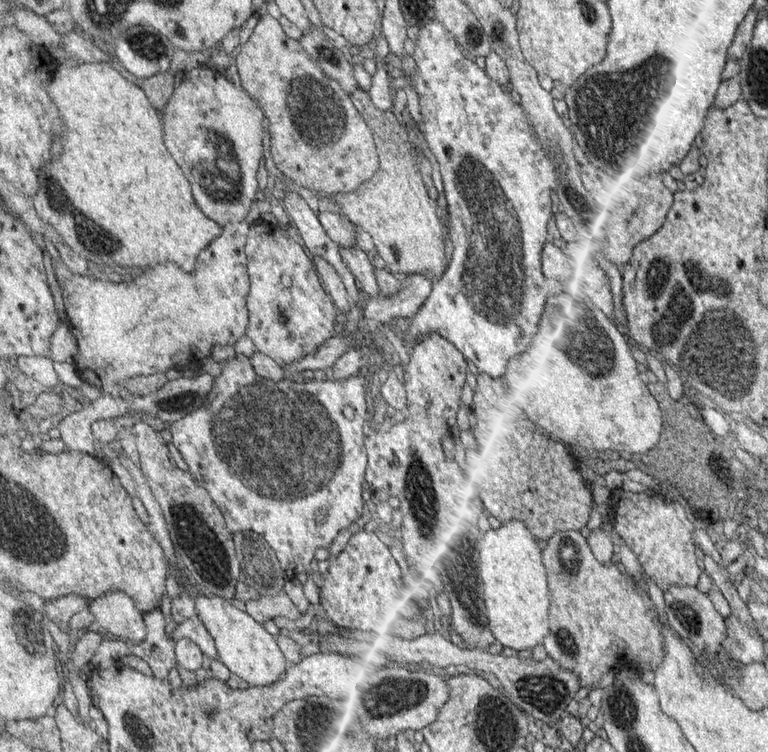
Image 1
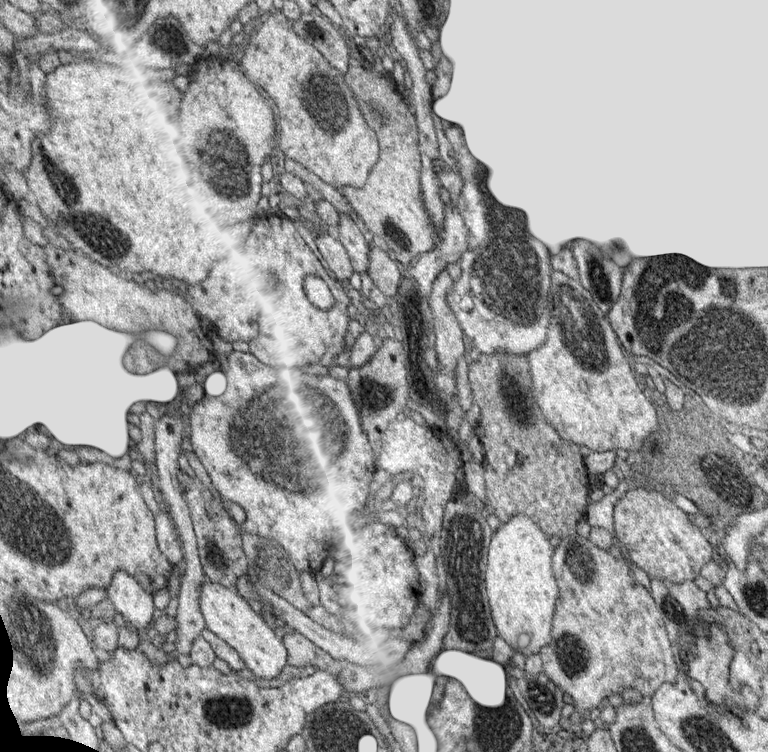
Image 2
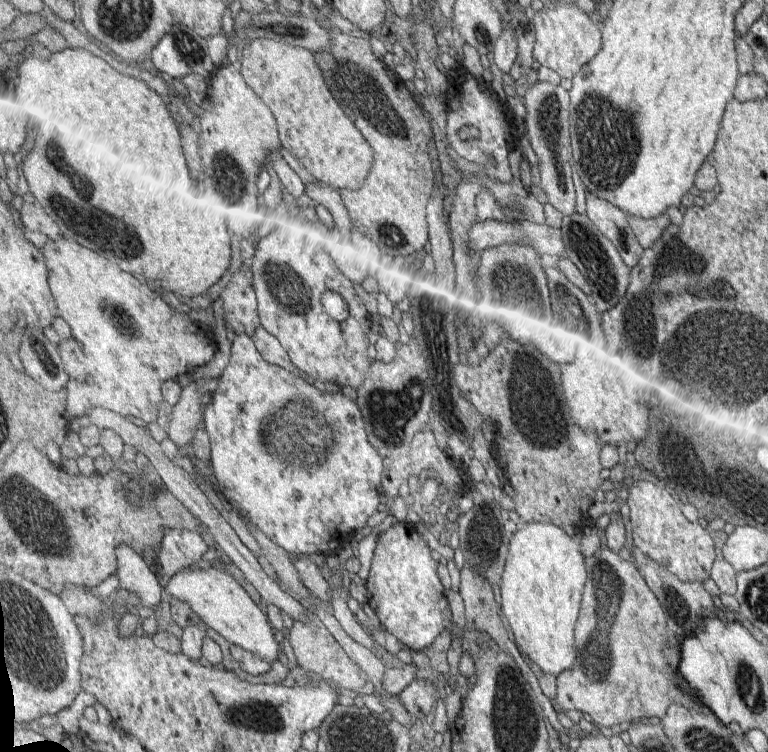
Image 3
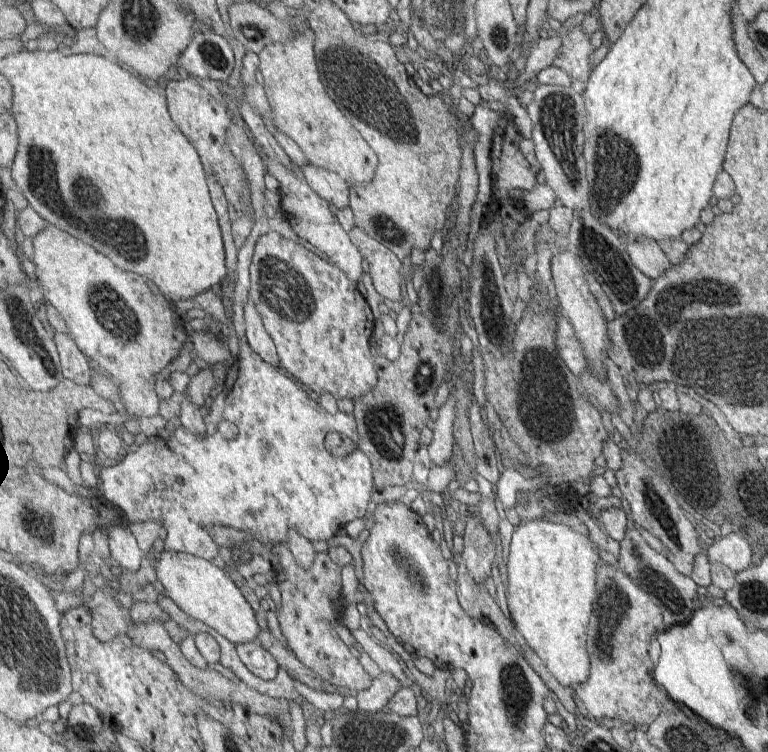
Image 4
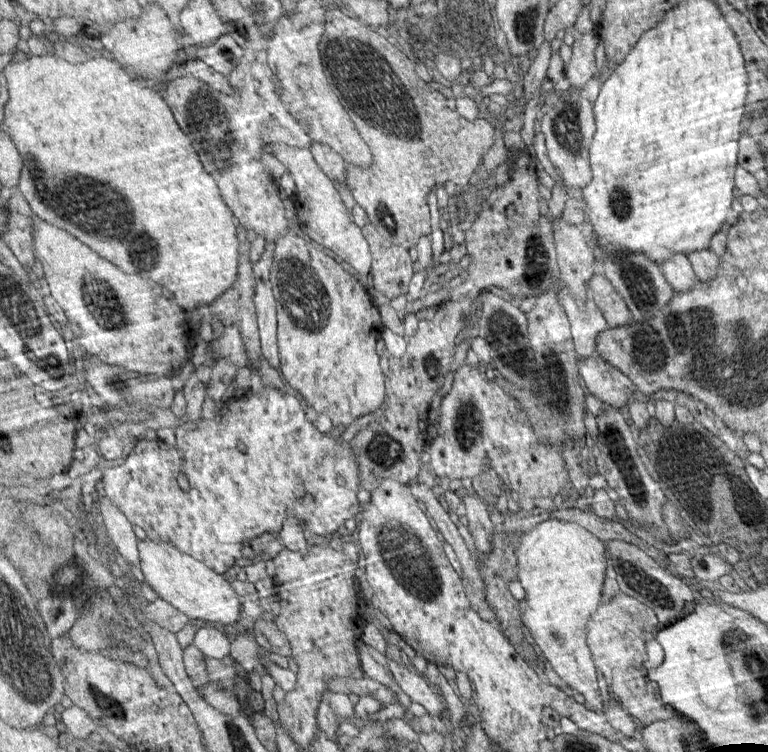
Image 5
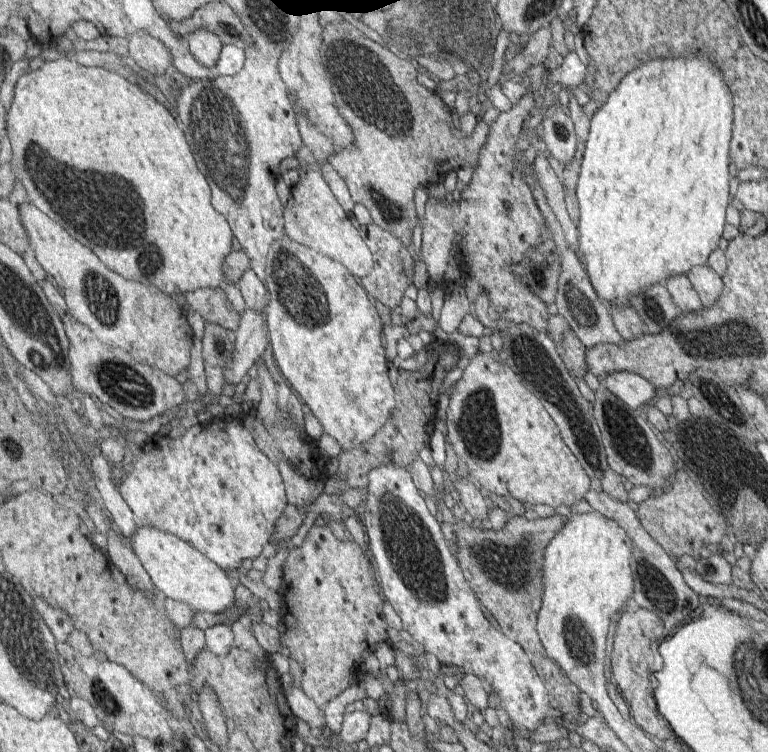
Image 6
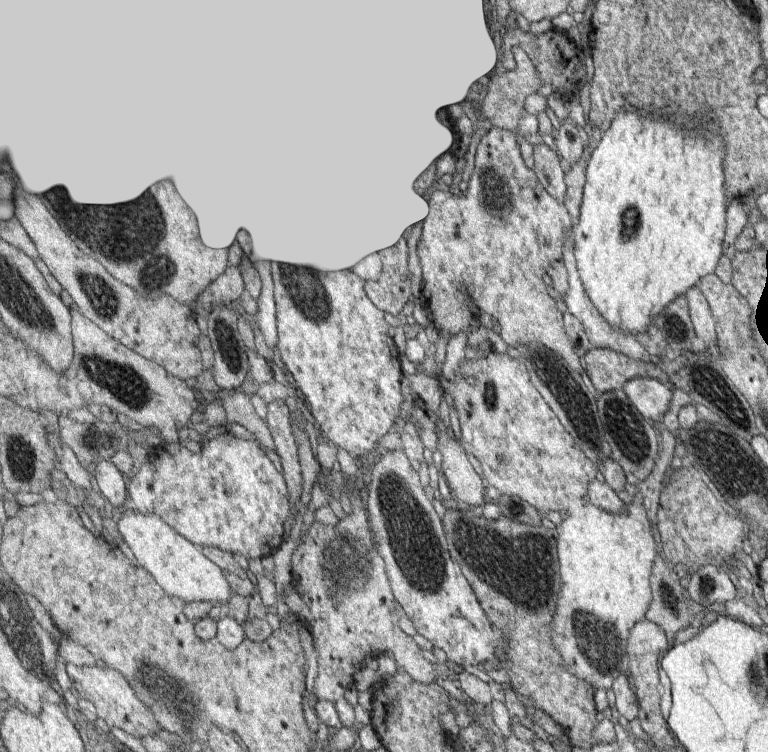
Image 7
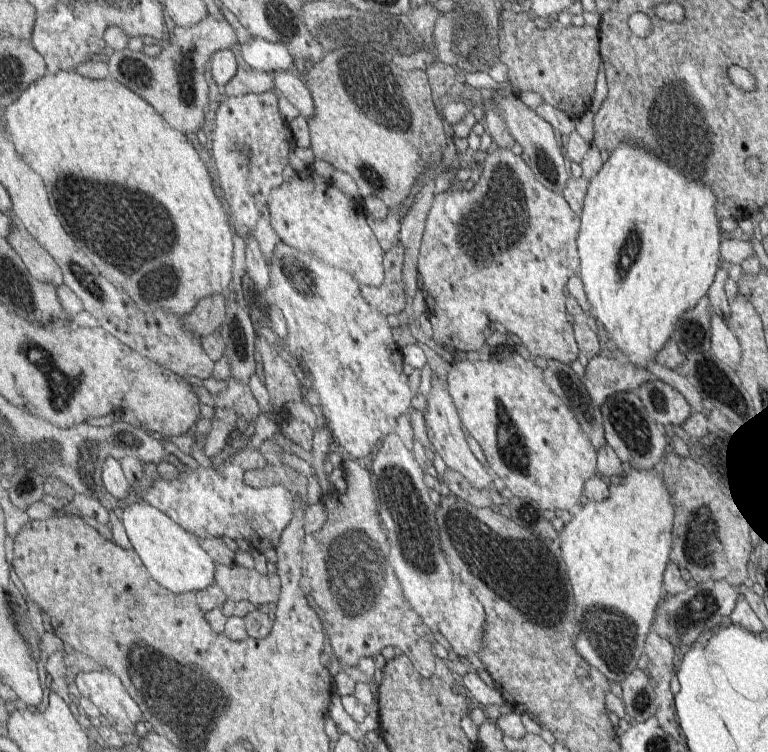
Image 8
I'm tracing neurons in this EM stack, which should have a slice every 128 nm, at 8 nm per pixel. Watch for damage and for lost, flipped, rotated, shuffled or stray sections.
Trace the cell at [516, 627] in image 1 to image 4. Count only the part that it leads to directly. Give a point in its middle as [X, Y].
[552, 569]

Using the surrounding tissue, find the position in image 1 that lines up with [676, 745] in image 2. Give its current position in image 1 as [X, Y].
[681, 743]

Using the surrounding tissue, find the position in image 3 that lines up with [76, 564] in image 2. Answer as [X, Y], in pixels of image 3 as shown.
[81, 562]

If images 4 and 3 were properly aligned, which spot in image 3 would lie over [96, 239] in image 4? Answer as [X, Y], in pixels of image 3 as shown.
[103, 242]

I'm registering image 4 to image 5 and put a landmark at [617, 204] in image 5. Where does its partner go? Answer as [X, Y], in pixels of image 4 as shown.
[609, 210]

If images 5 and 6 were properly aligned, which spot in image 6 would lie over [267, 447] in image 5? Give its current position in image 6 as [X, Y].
[271, 438]

